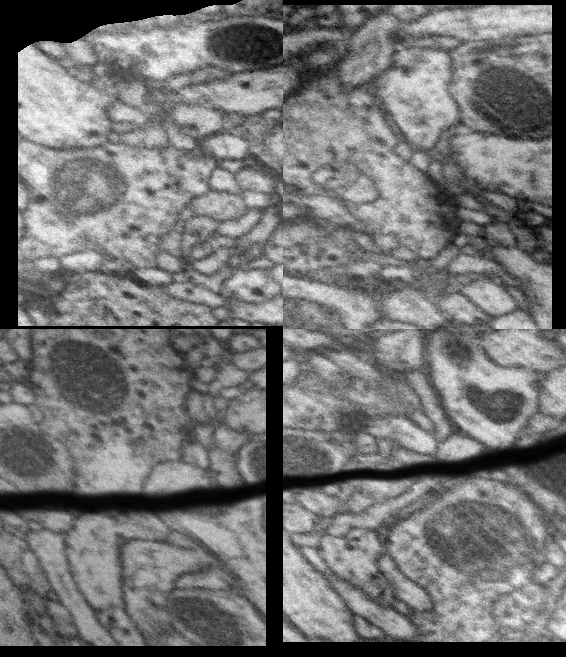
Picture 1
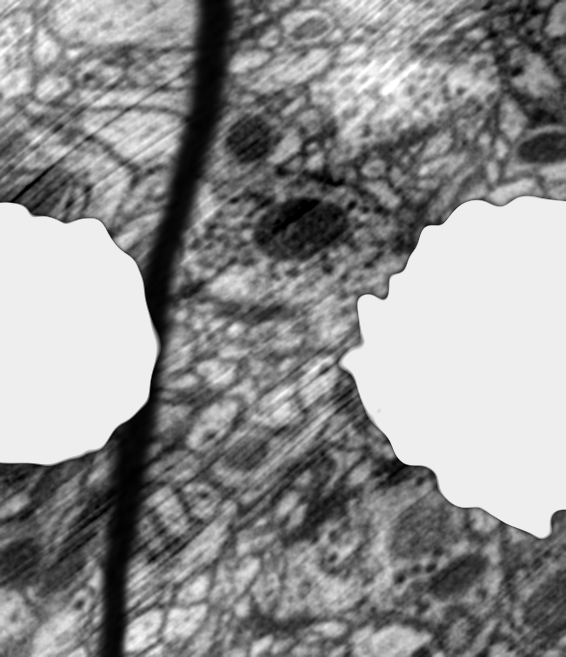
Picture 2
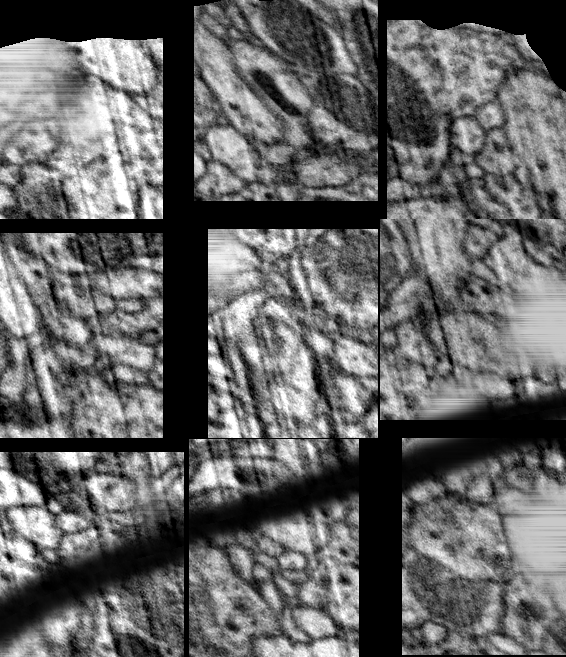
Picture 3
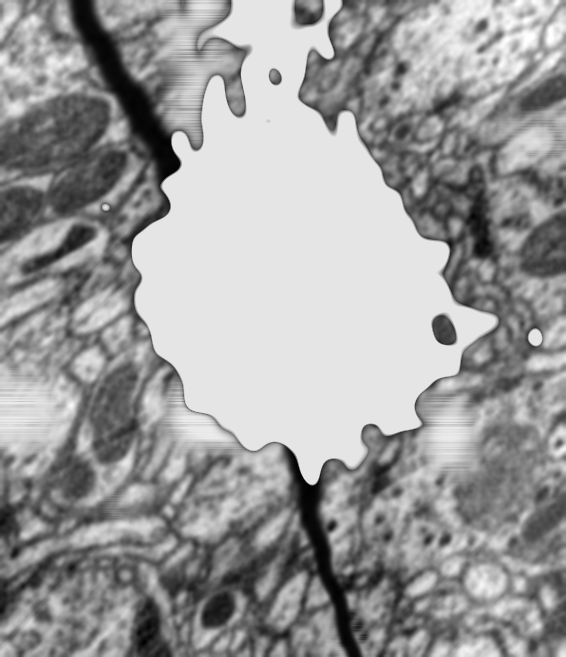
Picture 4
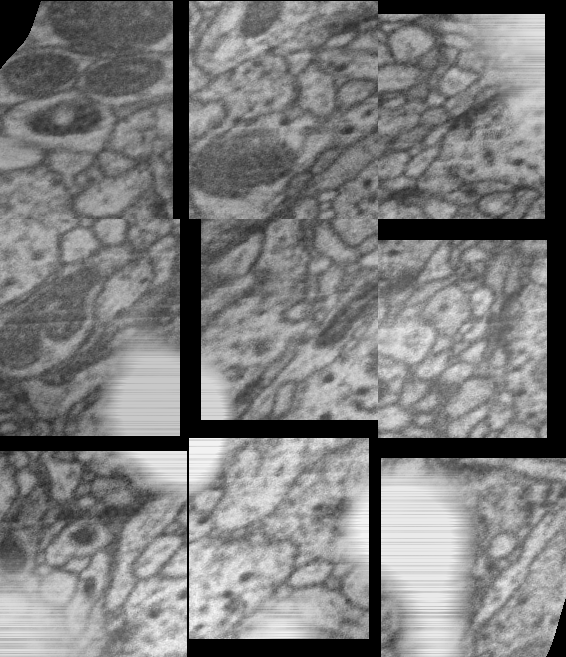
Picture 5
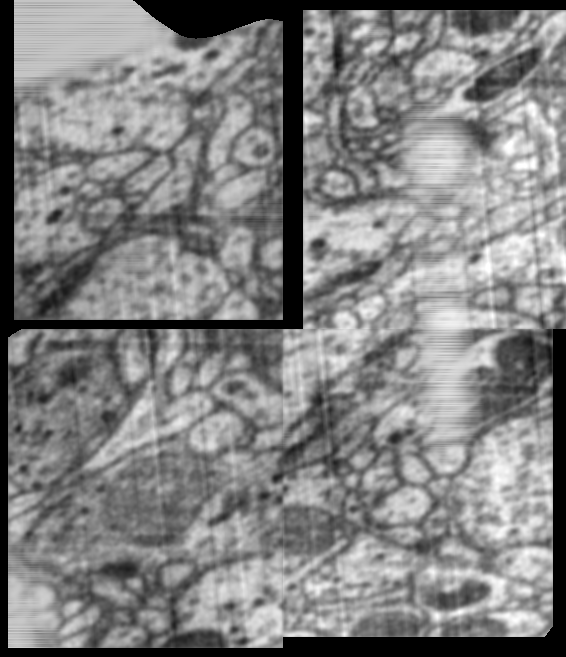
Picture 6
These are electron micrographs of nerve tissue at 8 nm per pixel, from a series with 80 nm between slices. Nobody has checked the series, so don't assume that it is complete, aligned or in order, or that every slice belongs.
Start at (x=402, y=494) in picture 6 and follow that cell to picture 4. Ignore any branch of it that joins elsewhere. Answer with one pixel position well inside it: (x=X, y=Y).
(x=116, y=300)

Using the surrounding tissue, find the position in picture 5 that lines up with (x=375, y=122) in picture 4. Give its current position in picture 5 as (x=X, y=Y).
(x=450, y=171)

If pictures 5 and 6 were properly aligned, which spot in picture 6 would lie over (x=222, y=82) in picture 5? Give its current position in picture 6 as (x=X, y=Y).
(x=305, y=614)

